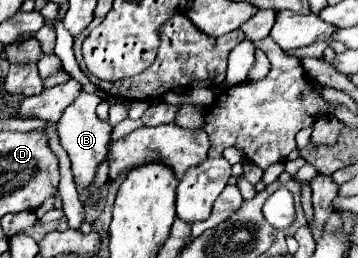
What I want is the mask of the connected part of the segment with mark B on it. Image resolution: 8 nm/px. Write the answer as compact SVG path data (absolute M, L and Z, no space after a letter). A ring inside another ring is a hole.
M85 90L77 96L77 100L73 100L73 104L63 112L63 116L59 118L59 126L57 126L57 134L61 140L61 146L65 148L65 152L69 154L71 160L71 170L73 170L73 178L77 184L77 190L85 190L93 178L95 178L95 168L97 164L105 158L107 154L107 142L111 136L111 126L109 122L101 122L95 116L95 108L101 102L99 96L95 94L87 94Z

